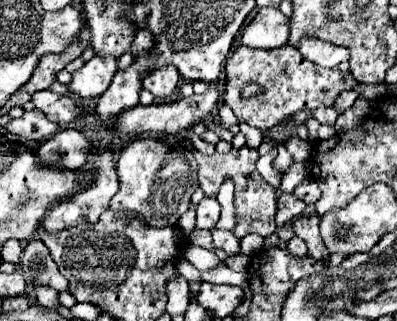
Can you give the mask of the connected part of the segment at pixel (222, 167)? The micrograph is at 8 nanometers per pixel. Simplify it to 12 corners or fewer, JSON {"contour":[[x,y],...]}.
{"contour":[[247,146],[201,156],[199,182],[215,196],[235,180],[237,238],[275,232],[275,188]]}

